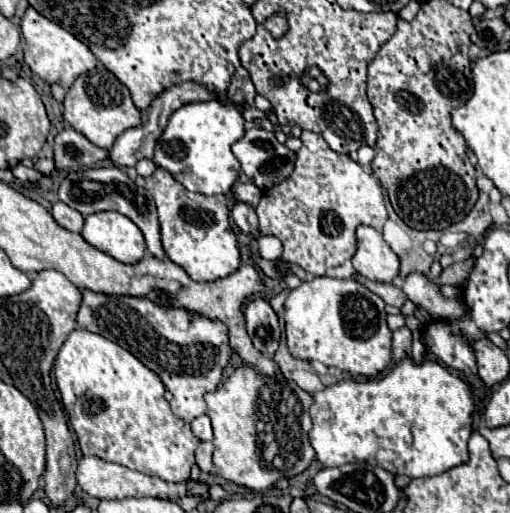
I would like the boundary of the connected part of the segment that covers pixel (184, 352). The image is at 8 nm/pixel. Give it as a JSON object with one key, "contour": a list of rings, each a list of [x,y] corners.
{"contour":[[[84,291],[82,305],[78,309],[78,327],[118,343],[138,357],[150,371],[154,371],[172,393],[172,413],[186,423],[206,413],[204,393],[216,391],[222,381],[222,371],[232,355],[224,323],[202,313],[176,307],[172,301],[170,305],[164,305],[154,303],[148,297]]]}

